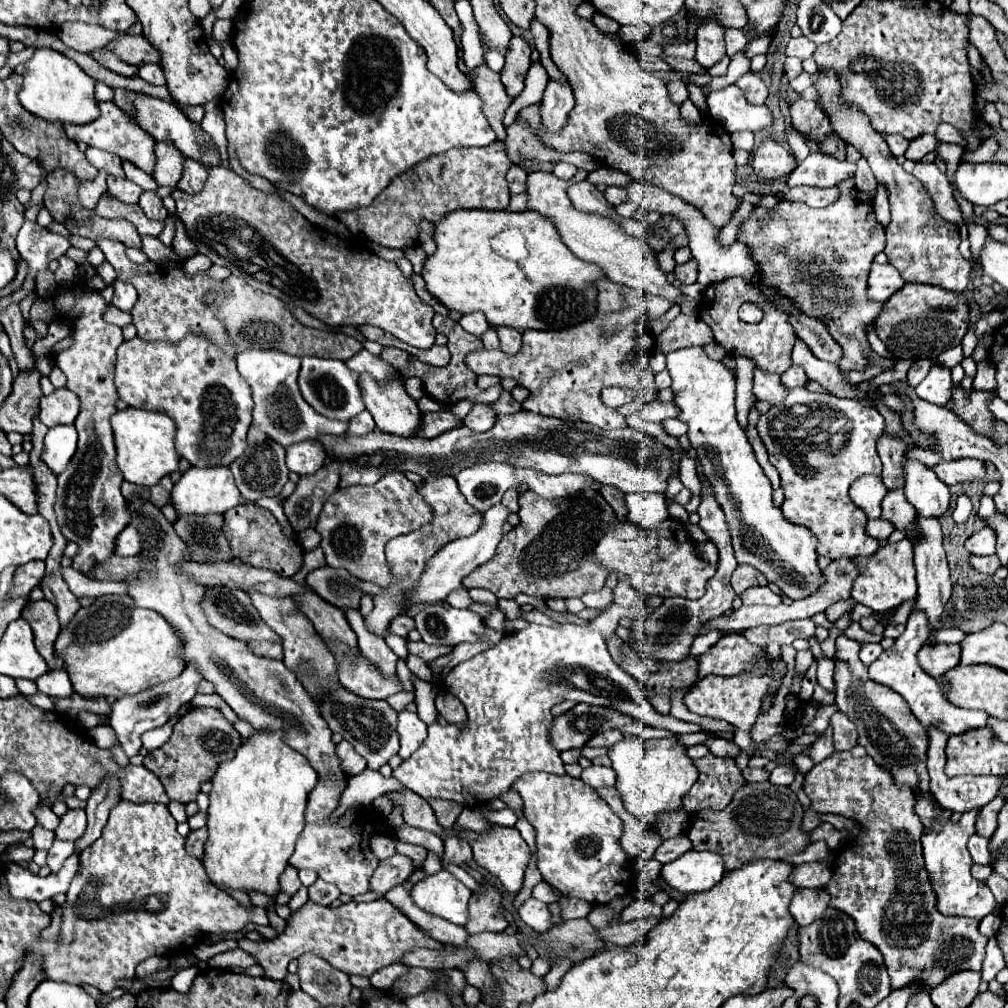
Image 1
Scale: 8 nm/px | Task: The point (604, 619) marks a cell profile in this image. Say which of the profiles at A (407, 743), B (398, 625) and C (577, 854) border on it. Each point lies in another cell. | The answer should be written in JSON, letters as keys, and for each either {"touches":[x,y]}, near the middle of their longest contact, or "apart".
{"A":{"touches":[420,745]},"B":"apart","C":{"touches":[535,772]}}

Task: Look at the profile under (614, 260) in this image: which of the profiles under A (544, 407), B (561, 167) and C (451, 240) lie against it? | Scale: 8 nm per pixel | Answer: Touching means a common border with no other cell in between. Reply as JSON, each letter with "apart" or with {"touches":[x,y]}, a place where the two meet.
{"A":{"touches":[624,284]},"B":{"touches":[559,177]},"C":{"touches":[564,242]}}

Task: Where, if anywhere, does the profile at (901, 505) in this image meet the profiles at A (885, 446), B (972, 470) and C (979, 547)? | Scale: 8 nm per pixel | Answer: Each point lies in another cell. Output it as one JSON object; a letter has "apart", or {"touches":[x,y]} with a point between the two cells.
{"A":{"touches":[895,487]},"B":"apart","C":"apart"}

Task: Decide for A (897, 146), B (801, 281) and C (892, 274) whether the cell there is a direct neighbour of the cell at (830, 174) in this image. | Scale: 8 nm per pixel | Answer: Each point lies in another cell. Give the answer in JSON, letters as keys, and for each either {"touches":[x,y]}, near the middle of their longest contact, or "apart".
{"A":"apart","B":{"touches":[844,179]},"C":"apart"}

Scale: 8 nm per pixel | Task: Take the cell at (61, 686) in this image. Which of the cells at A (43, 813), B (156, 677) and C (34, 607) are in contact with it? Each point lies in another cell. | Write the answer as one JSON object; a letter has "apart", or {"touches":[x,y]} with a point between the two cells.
{"A":"apart","B":{"touches":[69,679]},"C":{"touches":[55,670]}}

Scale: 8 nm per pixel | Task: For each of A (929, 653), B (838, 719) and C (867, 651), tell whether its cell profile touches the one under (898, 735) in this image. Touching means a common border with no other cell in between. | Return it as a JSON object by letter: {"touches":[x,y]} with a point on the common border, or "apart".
{"A":"apart","B":{"touches":[852,722]},"C":{"touches":[860,658]}}

